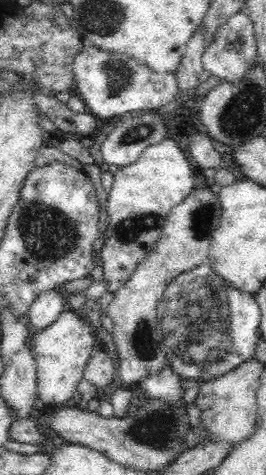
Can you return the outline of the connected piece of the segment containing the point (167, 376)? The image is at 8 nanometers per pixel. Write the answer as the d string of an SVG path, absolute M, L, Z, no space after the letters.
M166 366L160 373L154 373L152 377L146 377L138 383L144 390L146 399L164 400L165 404L184 406L180 401L180 396L184 394L184 390L180 389L180 382L182 378L178 377L170 366Z

